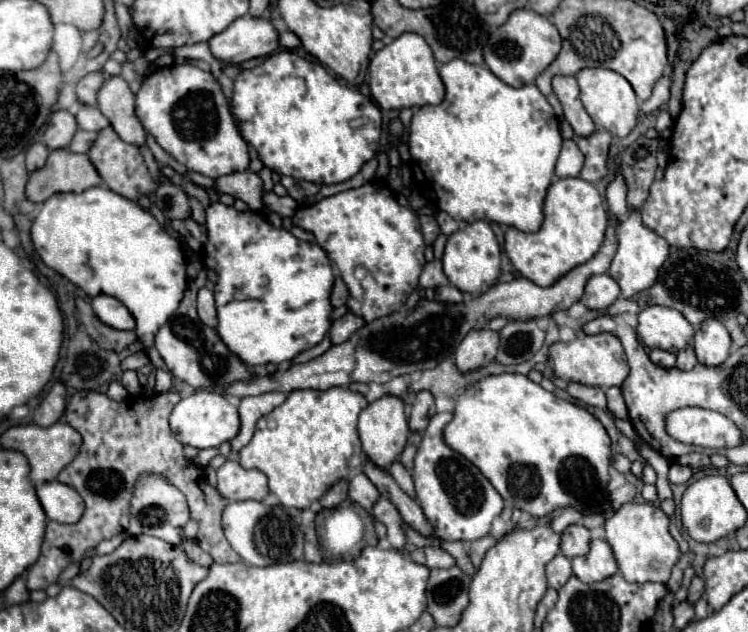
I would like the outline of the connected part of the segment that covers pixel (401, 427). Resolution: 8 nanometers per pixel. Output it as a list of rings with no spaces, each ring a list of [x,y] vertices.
[[[386,395],[374,403],[370,403],[362,413],[358,421],[358,435],[362,441],[362,451],[370,463],[374,463],[380,469],[388,469],[402,453],[406,447],[406,437],[408,437],[408,421],[404,415],[404,403],[398,397]]]

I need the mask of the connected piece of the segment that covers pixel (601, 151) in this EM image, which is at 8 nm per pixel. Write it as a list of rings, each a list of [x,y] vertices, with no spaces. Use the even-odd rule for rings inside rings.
[[[598,129],[590,137],[574,137],[580,151],[586,157],[584,169],[580,173],[582,179],[596,183],[608,175],[608,149],[610,149],[610,133],[604,129]]]

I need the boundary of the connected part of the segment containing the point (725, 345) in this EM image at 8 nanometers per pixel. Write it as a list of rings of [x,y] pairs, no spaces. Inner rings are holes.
[[[706,319],[694,335],[692,347],[696,351],[696,359],[702,365],[718,367],[730,355],[730,335],[722,321]]]

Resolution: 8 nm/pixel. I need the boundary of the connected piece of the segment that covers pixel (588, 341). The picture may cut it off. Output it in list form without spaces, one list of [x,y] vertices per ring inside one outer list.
[[[600,333],[600,335],[586,335],[586,337],[578,337],[570,343],[554,343],[550,347],[550,361],[554,365],[554,373],[560,379],[566,381],[576,381],[582,385],[590,385],[590,387],[600,387],[600,389],[608,389],[608,387],[622,387],[624,379],[630,373],[630,367],[626,363],[626,355],[622,349],[622,343],[610,335],[610,333]]]

